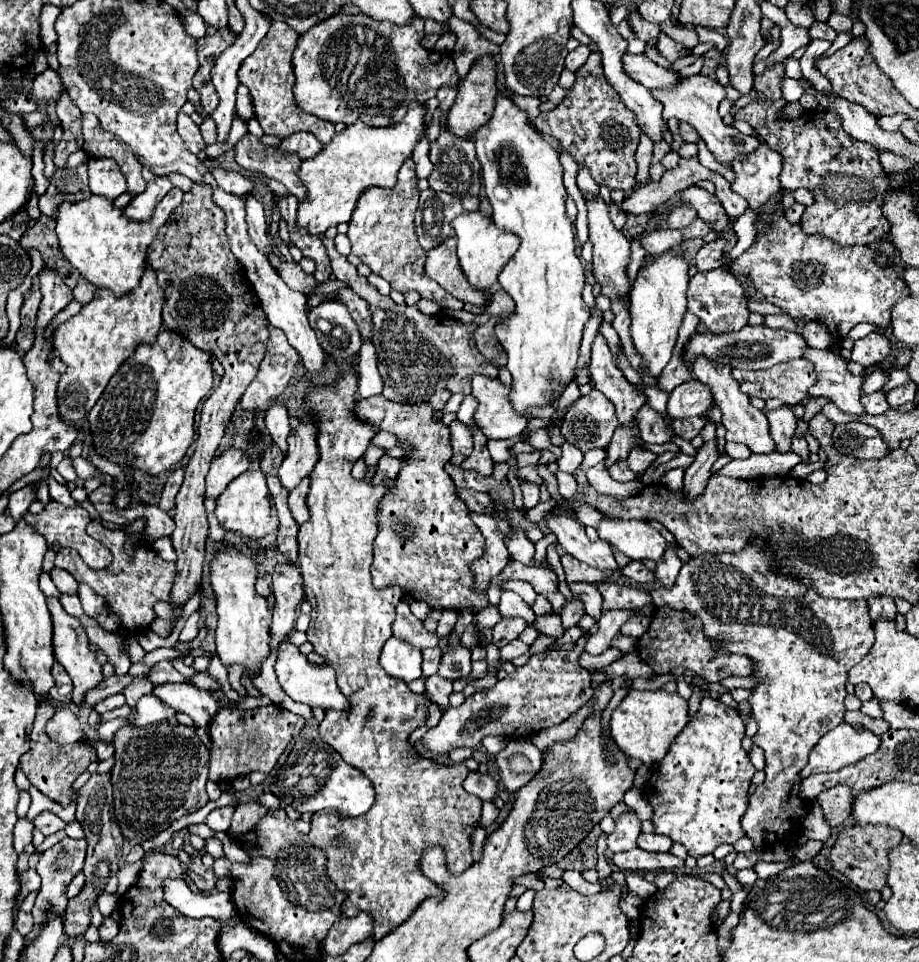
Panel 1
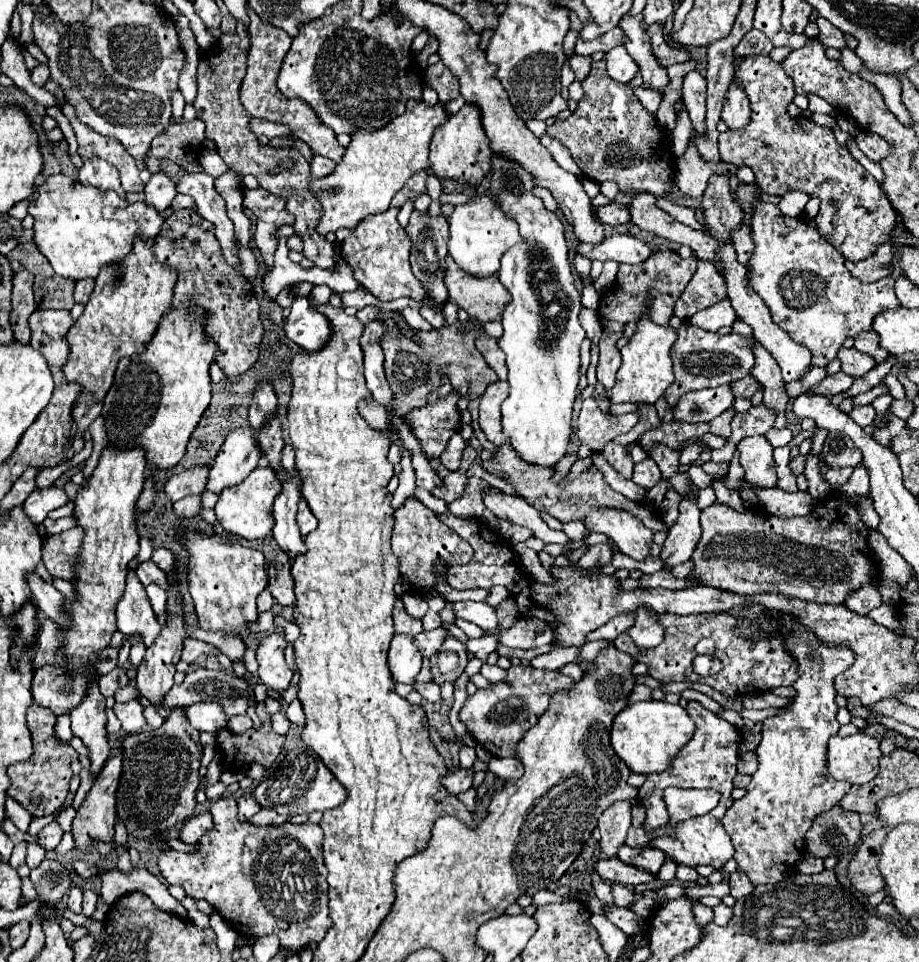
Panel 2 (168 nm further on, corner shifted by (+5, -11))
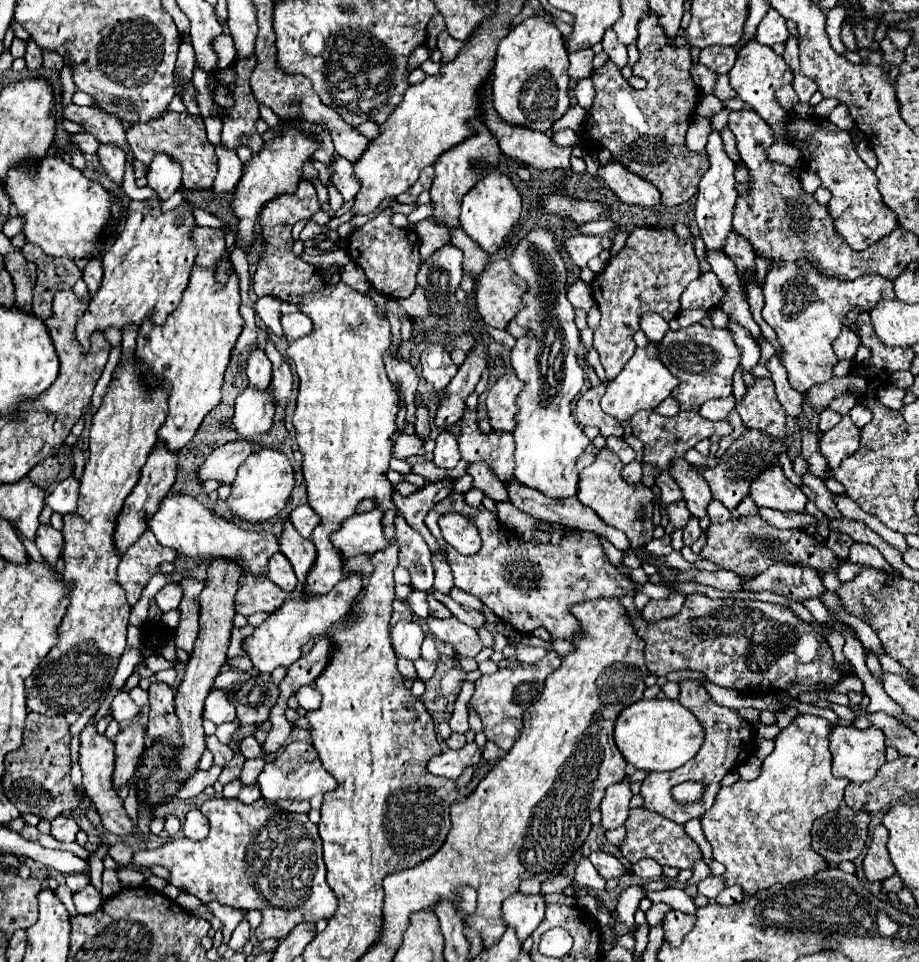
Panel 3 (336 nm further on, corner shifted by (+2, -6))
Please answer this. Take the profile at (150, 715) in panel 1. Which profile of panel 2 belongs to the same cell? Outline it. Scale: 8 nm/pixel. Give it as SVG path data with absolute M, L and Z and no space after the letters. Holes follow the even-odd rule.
M133 699L133 701L129 701L129 703L115 703L113 713L117 715L117 719L121 721L123 731L127 731L127 733L141 731L143 725L145 725L143 707L139 705L137 699Z

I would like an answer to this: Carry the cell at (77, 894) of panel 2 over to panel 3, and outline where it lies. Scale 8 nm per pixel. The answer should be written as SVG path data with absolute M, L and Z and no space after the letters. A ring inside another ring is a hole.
M70 874L68 880L66 880L66 884L68 884L68 888L72 892L80 892L84 886L90 884L90 878L86 874Z

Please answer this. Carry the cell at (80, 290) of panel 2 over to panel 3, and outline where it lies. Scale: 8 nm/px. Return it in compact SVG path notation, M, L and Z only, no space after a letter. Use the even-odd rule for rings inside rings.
M94 258L86 264L86 268L82 272L84 272L84 282L86 282L90 294L94 294L100 288L100 282L102 282L102 262Z

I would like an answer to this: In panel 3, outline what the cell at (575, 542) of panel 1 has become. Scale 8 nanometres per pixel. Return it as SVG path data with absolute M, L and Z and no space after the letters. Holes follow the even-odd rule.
M470 464L468 466L468 474L474 478L474 486L480 488L494 502L510 502L506 484L502 484L494 476L494 472L490 474L490 468L486 468L484 464Z

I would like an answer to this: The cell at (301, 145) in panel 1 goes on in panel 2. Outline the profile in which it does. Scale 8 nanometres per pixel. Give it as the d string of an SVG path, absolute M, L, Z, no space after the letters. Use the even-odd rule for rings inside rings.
M315 155L313 161L311 161L311 175L313 175L313 179L327 177L327 173L333 173L335 165L337 165L335 161L331 161L331 159L327 159L327 157Z

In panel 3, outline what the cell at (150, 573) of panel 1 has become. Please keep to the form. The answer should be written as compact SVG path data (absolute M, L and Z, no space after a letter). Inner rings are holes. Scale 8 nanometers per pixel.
M40 526L38 528L36 546L48 564L56 564L60 560L62 544L64 544L64 536L60 530L54 530L52 526Z

